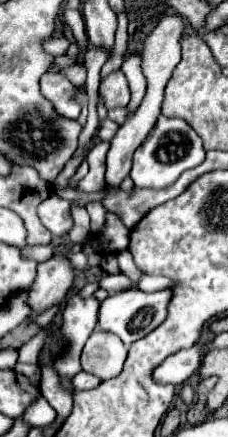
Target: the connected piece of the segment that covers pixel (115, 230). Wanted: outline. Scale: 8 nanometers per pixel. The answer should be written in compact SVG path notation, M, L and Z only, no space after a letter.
M107 213L107 227L99 235L101 251L117 255L127 249L129 245L129 229L121 223L121 219L113 213Z

